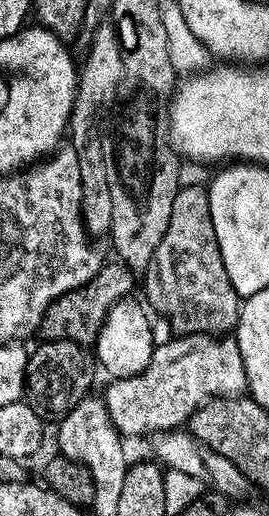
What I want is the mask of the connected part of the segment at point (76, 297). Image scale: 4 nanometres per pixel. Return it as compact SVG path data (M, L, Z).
M113 259L113 262L102 264L101 270L97 272L84 285L75 291L67 291L56 301L52 301L45 308L45 314L39 326L39 333L45 341L74 341L86 347L93 347L97 344L97 337L101 334L103 323L115 307L115 303L126 300L133 289L134 270L128 269L120 260Z

